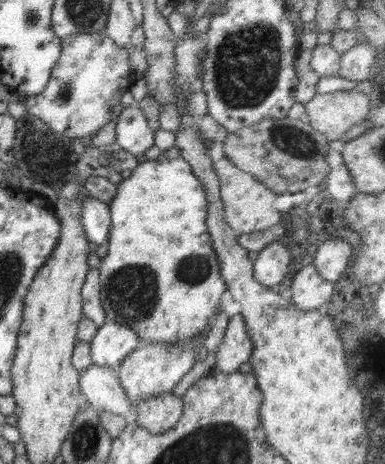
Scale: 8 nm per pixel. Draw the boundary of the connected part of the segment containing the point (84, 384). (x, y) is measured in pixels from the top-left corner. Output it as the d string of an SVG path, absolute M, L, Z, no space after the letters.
M92 363L86 370L80 373L79 387L87 403L90 403L97 411L107 410L112 414L127 416L132 410L132 404L126 391L120 384L117 368L112 366L98 366Z

